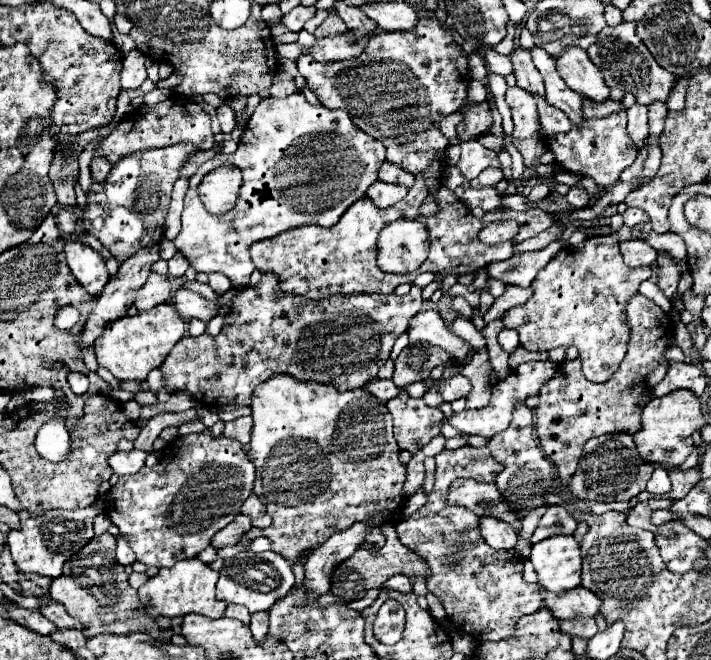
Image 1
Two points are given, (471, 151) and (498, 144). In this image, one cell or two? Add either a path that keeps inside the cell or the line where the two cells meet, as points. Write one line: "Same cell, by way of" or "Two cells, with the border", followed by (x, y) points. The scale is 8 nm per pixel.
Two cells, with the border (477, 140), (480, 141), (487, 149), (496, 151), (497, 153)

